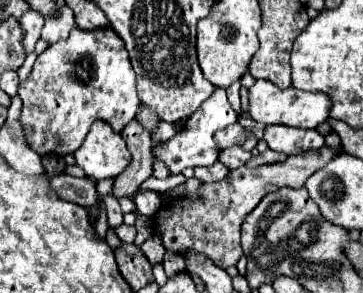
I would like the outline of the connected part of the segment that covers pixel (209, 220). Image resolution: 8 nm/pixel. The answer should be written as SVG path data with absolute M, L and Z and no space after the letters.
M322 146L320 150L308 150L308 154L294 154L288 156L280 164L260 166L260 168L246 168L240 166L236 170L230 170L230 174L222 182L210 182L204 184L202 198L198 202L172 202L158 210L158 214L152 218L154 230L158 228L162 232L164 246L176 254L184 254L186 250L196 250L212 258L220 268L236 266L238 258L242 256L240 248L240 224L248 212L256 208L256 204L268 194L282 186L290 188L302 188L304 182L320 170L324 164L328 164L332 158L342 154L342 146L330 148Z

